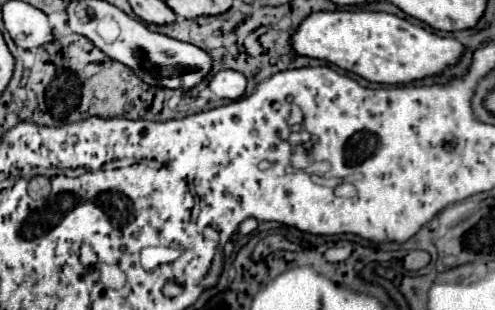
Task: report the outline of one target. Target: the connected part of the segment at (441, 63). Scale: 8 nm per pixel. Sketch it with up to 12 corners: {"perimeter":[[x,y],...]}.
{"perimeter":[[318,11],[296,55],[410,83],[464,47],[390,13]]}

